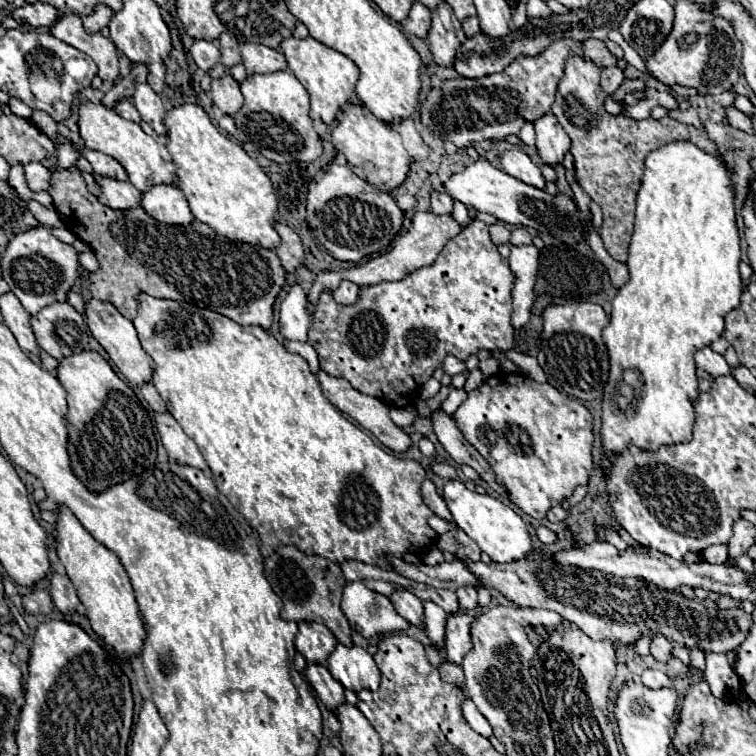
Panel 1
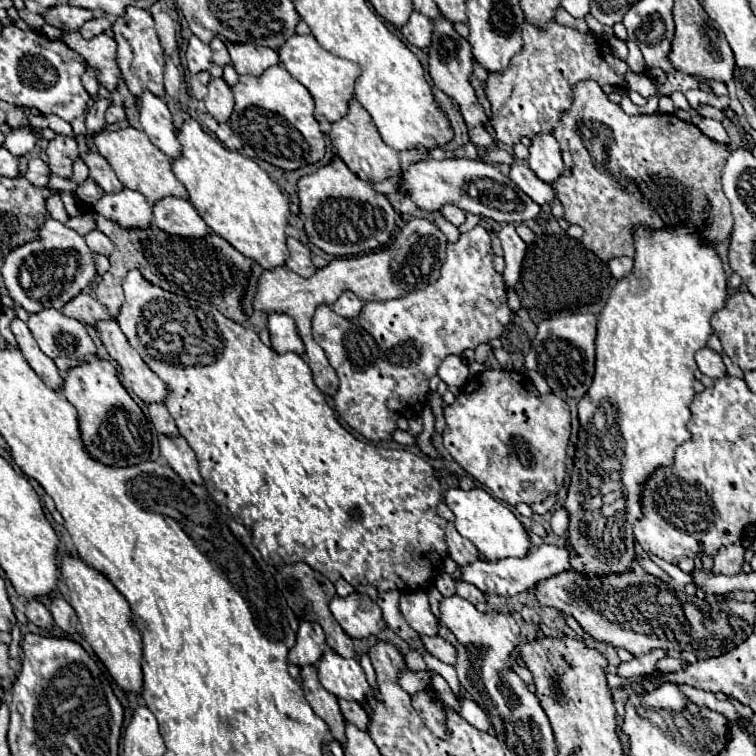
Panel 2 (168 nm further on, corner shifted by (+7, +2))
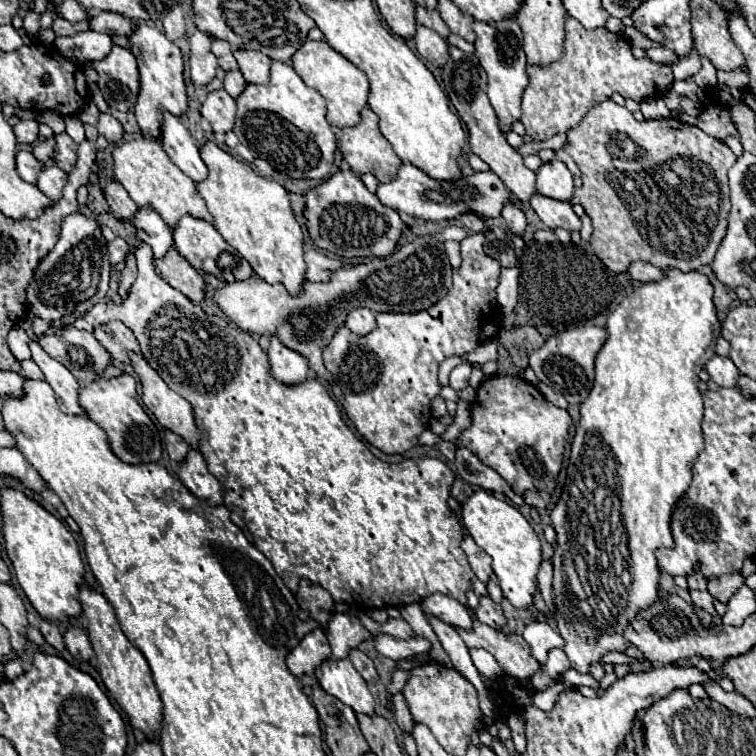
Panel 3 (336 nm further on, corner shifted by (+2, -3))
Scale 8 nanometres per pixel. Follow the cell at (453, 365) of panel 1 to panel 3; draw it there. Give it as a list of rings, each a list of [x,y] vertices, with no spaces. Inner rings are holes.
[[[462,364],[462,366],[456,366],[452,372],[450,372],[450,388],[454,390],[462,390],[468,386],[468,380],[470,380],[470,364]]]

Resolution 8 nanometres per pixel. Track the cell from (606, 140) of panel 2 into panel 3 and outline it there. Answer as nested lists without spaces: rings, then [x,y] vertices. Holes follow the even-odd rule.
[[[610,98],[592,106],[586,116],[582,118],[582,122],[568,130],[566,132],[566,144],[562,146],[564,152],[568,152],[574,162],[578,164],[580,172],[582,172],[582,186],[574,190],[574,196],[570,198],[570,204],[580,204],[584,208],[584,212],[588,214],[588,218],[592,220],[592,226],[594,226],[594,232],[592,232],[592,238],[590,238],[590,246],[592,246],[592,252],[612,270],[612,272],[626,272],[628,264],[634,262],[634,260],[642,260],[642,262],[650,262],[658,268],[662,266],[676,266],[680,270],[696,270],[696,268],[702,268],[706,264],[710,264],[716,256],[716,250],[720,246],[720,242],[724,240],[724,234],[726,234],[726,228],[728,228],[728,212],[730,212],[730,190],[728,190],[728,170],[734,166],[736,162],[736,156],[732,154],[732,150],[704,134],[698,126],[690,126],[690,124],[682,124],[678,118],[660,118],[660,120],[644,120],[644,122],[636,122],[632,112],[628,112],[624,106],[618,106],[616,102],[612,102]]]

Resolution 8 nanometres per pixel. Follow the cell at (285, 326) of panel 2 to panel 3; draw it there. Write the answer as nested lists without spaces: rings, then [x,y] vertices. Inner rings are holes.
[[[276,334],[272,336],[272,344],[268,348],[268,358],[270,358],[272,374],[278,382],[298,384],[310,376],[308,360],[302,354],[298,354],[296,350],[290,350],[288,346],[284,346]]]

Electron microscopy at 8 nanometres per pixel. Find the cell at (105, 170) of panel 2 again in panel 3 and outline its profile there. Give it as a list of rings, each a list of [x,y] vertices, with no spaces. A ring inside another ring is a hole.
[[[108,180],[108,182],[106,182],[106,186],[104,186],[104,196],[106,196],[106,200],[108,200],[110,208],[112,208],[112,214],[114,214],[116,218],[130,220],[132,214],[134,214],[136,208],[138,208],[118,180]]]

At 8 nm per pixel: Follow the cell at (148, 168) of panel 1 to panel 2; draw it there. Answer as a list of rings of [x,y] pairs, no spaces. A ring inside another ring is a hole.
[[[125,127],[121,131],[101,131],[91,137],[93,145],[99,149],[99,153],[109,161],[113,167],[117,179],[133,191],[139,191],[147,197],[149,203],[157,203],[163,197],[181,197],[187,199],[185,185],[175,177],[171,169],[171,159],[161,153],[143,131],[137,131],[133,127]]]

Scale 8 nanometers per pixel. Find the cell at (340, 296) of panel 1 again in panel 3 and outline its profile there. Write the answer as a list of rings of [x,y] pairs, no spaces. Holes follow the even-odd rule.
[[[366,306],[364,308],[354,308],[352,312],[348,312],[348,318],[346,318],[346,328],[350,328],[354,334],[368,334],[376,328],[376,320],[374,320],[374,312],[368,310]]]

